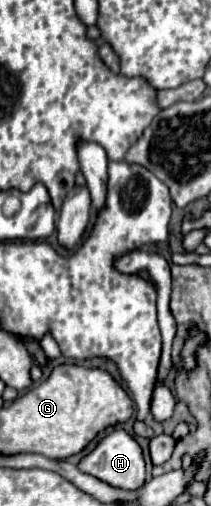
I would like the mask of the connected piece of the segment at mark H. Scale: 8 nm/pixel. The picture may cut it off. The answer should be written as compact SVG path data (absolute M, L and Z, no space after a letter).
M116 428L112 430L110 434L106 434L98 446L88 452L80 462L78 462L78 468L90 476L96 476L98 480L110 484L110 486L116 486L116 488L128 488L128 490L134 490L134 488L140 488L144 484L144 478L146 478L146 464L144 464L144 456L142 456L142 448L140 444L122 428Z

